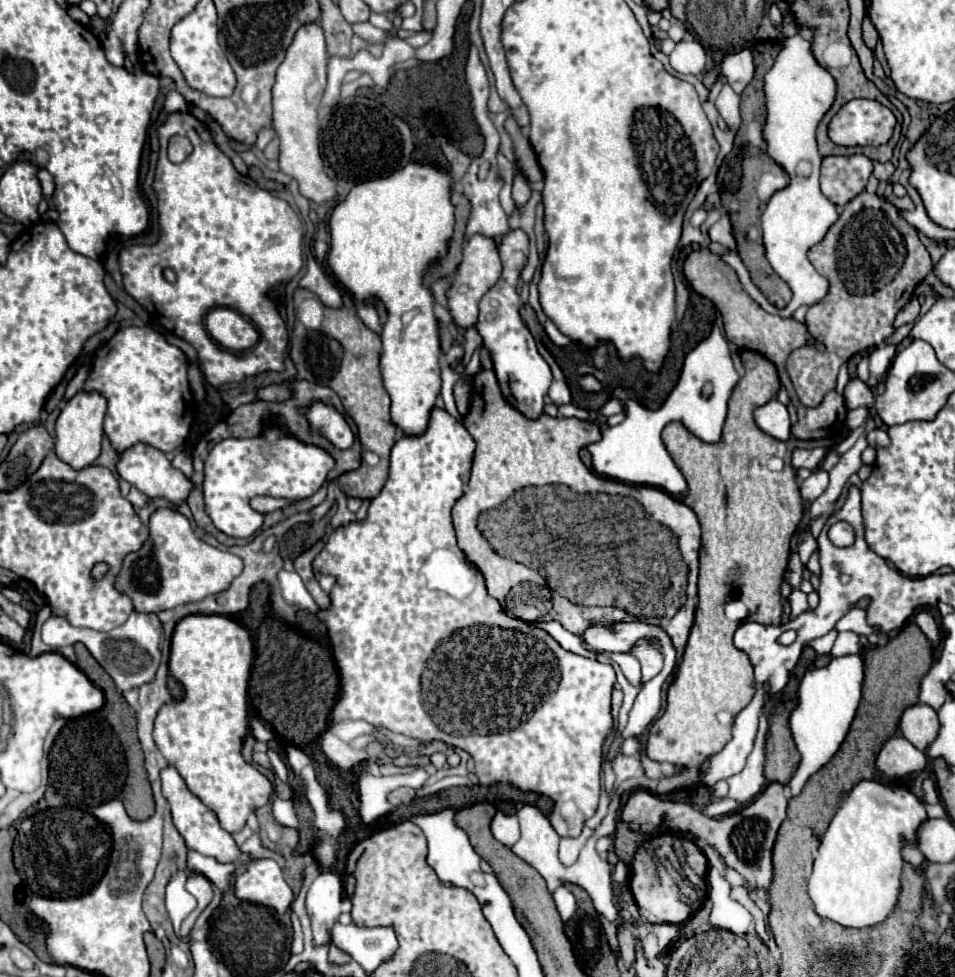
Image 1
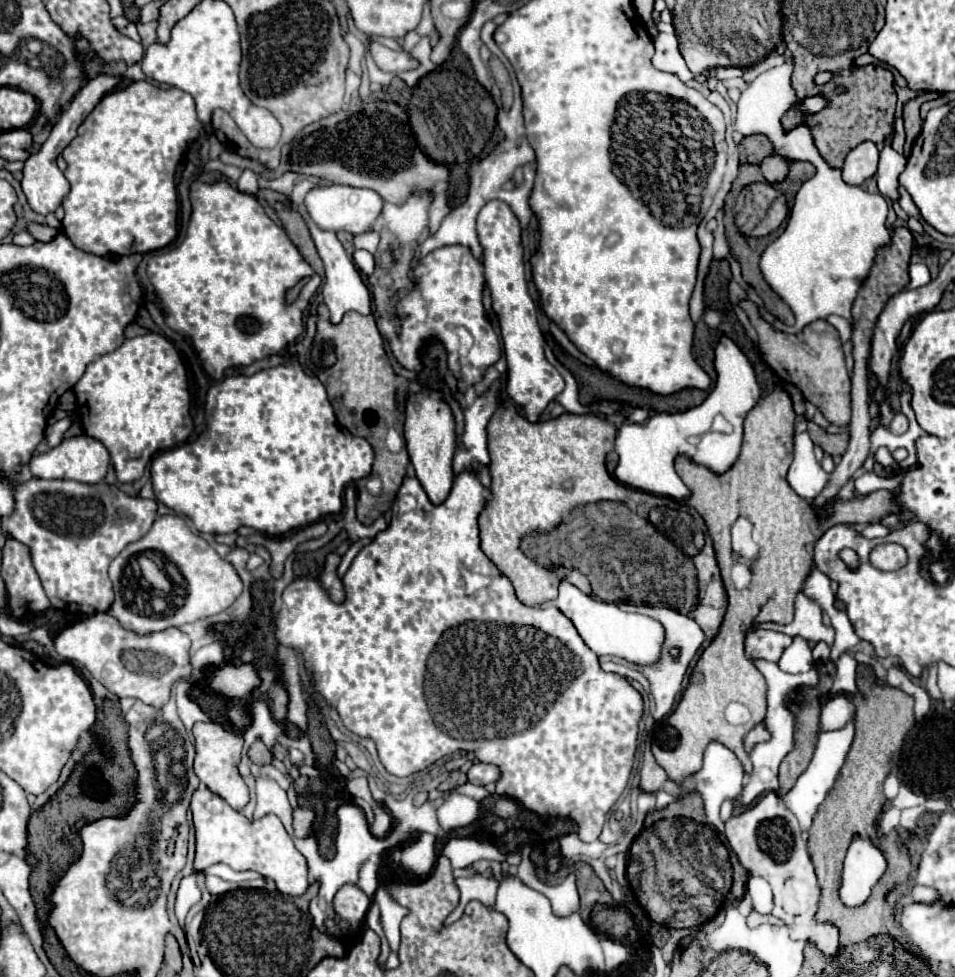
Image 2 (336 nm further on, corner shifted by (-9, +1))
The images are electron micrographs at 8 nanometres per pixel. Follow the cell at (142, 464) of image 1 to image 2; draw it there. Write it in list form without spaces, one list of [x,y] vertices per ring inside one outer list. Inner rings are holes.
[[[291,359],[291,361],[281,363],[277,367],[271,367],[271,369],[261,369],[251,377],[231,375],[231,377],[225,377],[219,383],[211,385],[209,391],[207,391],[207,399],[205,399],[205,421],[211,427],[205,429],[197,437],[195,443],[185,443],[181,447],[163,451],[151,463],[151,479],[153,479],[153,491],[155,491],[157,501],[161,501],[169,509],[173,509],[177,515],[189,517],[195,523],[195,529],[199,533],[211,533],[211,535],[233,533],[239,527],[247,525],[247,527],[253,527],[253,529],[257,529],[257,531],[261,531],[265,535],[271,535],[271,537],[285,535],[289,531],[295,531],[295,529],[301,529],[305,525],[311,525],[313,521],[321,521],[327,515],[337,515],[343,509],[343,501],[341,501],[343,487],[349,481],[363,479],[363,477],[367,477],[371,473],[371,465],[373,465],[373,449],[371,449],[371,445],[365,439],[351,435],[345,427],[341,427],[341,425],[337,427],[335,411],[333,411],[333,407],[329,403],[325,385],[317,377],[305,375],[305,371],[301,369],[297,359]]]

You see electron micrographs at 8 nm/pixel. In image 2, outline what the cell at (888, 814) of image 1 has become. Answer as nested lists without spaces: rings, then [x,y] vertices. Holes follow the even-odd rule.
[[[855,837],[845,855],[843,881],[841,881],[841,901],[847,907],[859,907],[871,895],[871,887],[887,871],[887,859],[869,839]]]

